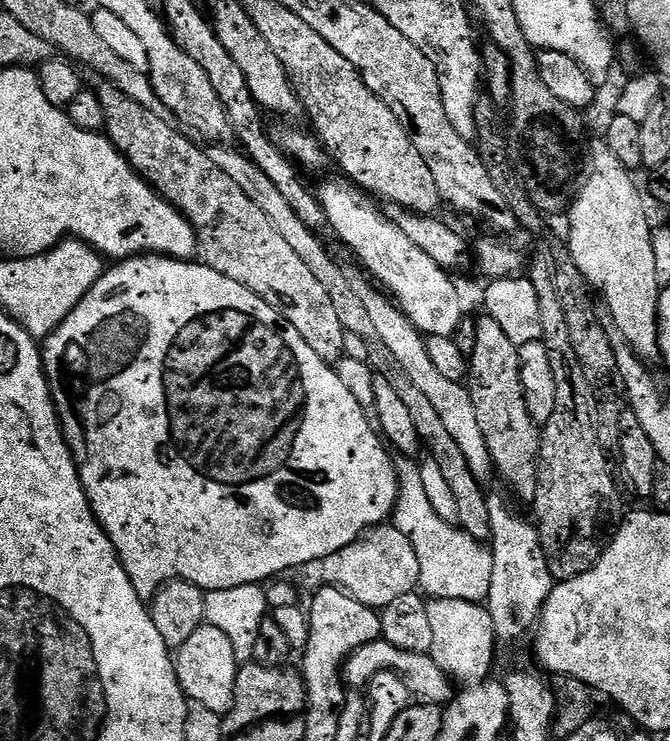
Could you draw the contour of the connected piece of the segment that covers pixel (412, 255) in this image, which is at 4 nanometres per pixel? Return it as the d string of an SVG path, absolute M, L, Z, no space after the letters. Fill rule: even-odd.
M332 180L318 188L328 228L336 231L341 242L364 263L376 279L381 280L378 282L387 289L391 299L419 332L423 332L425 337L453 337L458 330L462 311L460 292L455 282L448 277L451 275L440 268L438 262L430 258L430 254L418 250L418 246L414 246L414 242L410 242L410 238L398 230L395 222L375 208L377 205L363 191L357 190L351 183L343 183Z

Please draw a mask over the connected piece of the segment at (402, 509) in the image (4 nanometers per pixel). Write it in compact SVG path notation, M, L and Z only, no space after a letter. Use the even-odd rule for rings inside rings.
M409 457L395 461L400 493L393 508L392 522L409 538L420 565L419 589L431 599L485 603L493 577L491 549L480 540L461 531L457 525L438 516L427 499L419 463Z

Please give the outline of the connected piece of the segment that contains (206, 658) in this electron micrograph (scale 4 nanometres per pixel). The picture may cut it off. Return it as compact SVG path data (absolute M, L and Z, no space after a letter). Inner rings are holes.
M205 622L194 630L193 635L184 646L177 649L174 663L185 697L191 703L200 704L219 716L223 716L232 709L240 663L234 656L228 635L223 631Z

